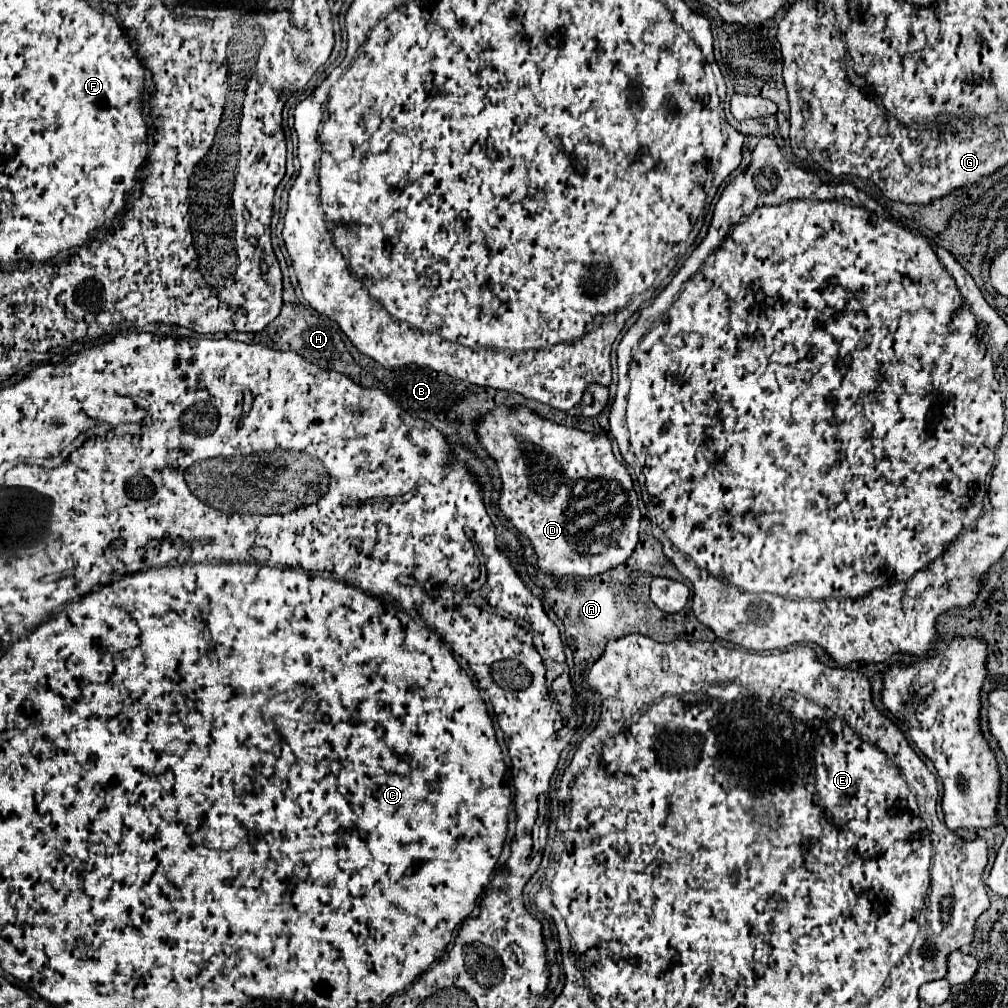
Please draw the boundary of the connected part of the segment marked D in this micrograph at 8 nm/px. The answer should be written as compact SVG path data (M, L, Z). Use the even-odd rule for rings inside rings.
M498 407L494 409L490 415L486 415L484 419L478 421L478 439L482 441L482 445L486 447L486 451L490 451L490 455L494 457L498 469L500 469L500 477L502 477L502 493L500 493L500 511L514 523L514 527L526 535L532 545L534 545L534 551L538 555L538 567L542 571L548 571L548 573L554 573L554 575L582 575L582 577L592 577L592 575L598 575L602 571L608 571L620 563L624 563L636 543L638 543L638 497L636 497L636 491L634 491L634 485L632 485L632 477L628 473L628 469L616 461L614 453L612 453L612 443L606 435L596 435L596 433L584 433L580 429L572 429L572 427L564 427L564 425L558 425L554 421L546 421L542 417L538 417L536 413L532 413L530 409L516 409L516 413L512 413L510 409L504 409L504 407Z

